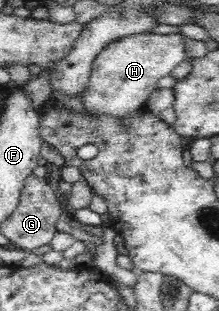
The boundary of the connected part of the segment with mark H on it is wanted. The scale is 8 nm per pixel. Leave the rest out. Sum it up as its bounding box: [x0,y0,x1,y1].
[79,32,186,115]

